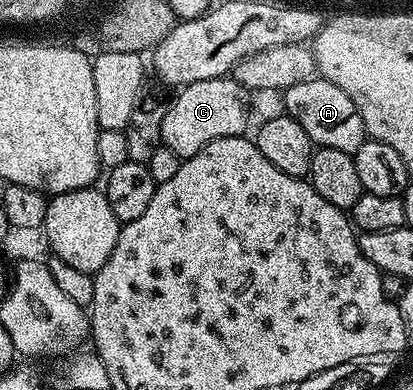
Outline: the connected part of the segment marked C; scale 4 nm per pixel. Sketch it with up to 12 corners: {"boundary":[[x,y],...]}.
{"boundary":[[235,77],[179,91],[161,143],[180,159],[247,128],[249,91]]}

